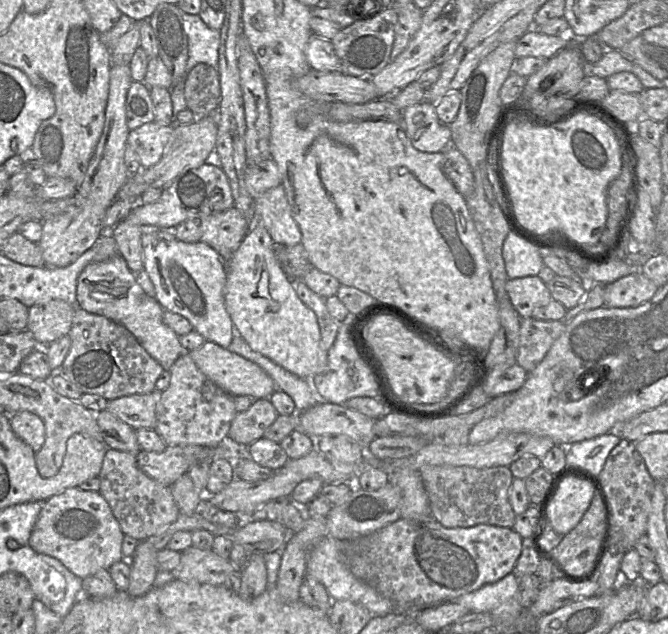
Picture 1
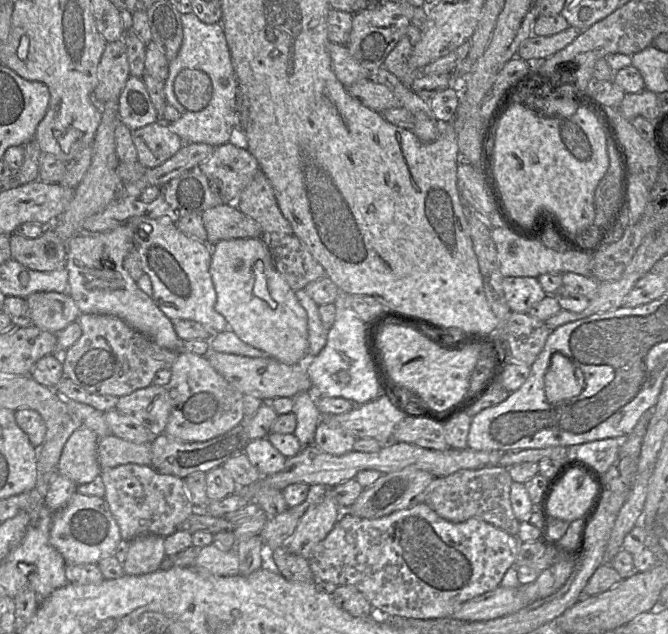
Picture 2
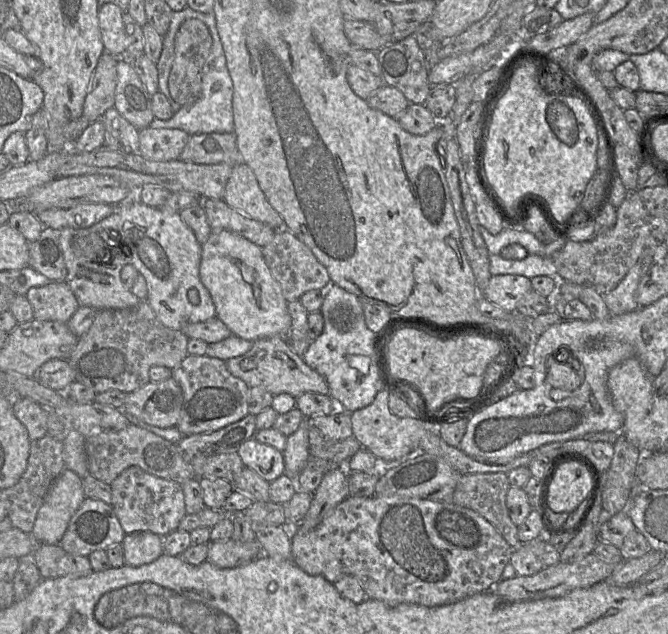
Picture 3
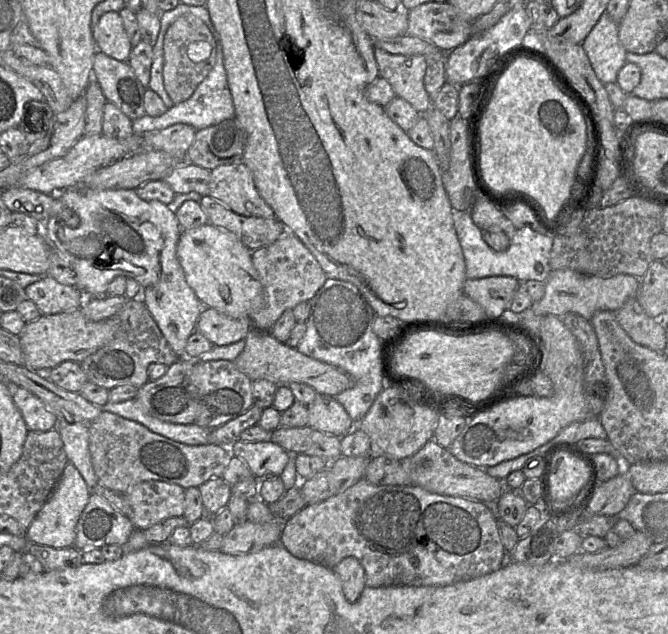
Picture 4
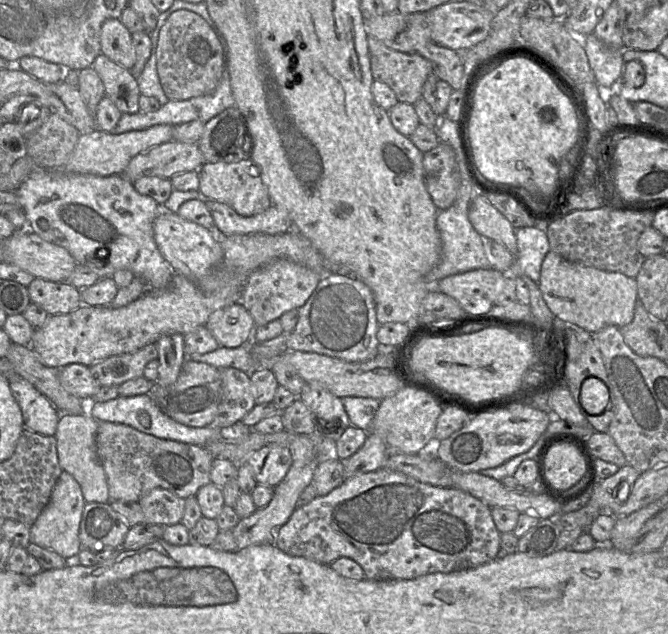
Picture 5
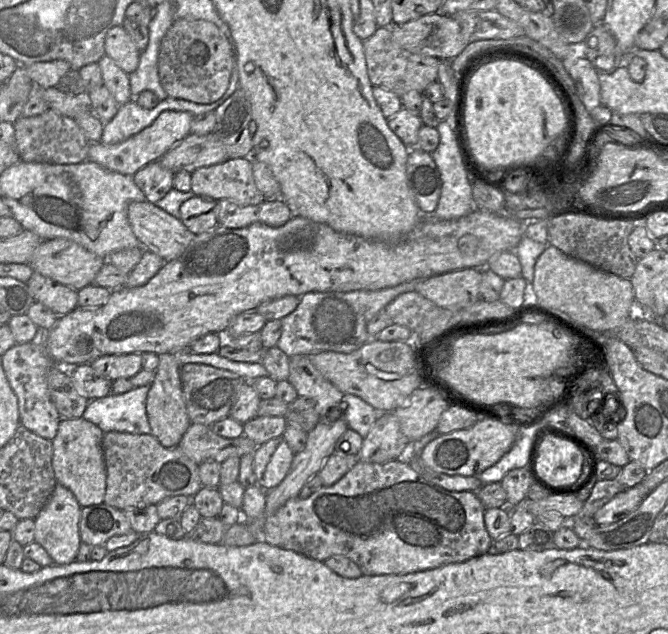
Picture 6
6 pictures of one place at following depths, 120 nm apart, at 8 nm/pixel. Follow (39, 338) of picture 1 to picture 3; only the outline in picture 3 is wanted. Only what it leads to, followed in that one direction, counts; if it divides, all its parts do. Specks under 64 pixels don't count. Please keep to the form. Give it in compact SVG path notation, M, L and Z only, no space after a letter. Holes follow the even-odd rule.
M51 281L44 286L32 287L26 297L32 305L34 318L45 321L58 321L67 323L80 307L80 304L66 281Z

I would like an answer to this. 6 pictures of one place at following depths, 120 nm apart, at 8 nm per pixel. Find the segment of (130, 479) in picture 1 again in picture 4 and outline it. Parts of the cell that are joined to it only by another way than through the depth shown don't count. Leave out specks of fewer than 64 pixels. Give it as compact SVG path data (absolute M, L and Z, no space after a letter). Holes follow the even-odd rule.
M147 480L125 493L135 529L144 530L167 518L179 517L185 511L185 489L177 484Z

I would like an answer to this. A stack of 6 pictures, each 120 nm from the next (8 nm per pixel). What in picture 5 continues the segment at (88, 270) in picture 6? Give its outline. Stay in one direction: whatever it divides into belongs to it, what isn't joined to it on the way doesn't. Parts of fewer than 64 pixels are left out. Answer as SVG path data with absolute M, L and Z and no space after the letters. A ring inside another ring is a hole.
M17 229L3 242L4 261L54 282L68 282L77 262L68 250L43 240L28 229Z

